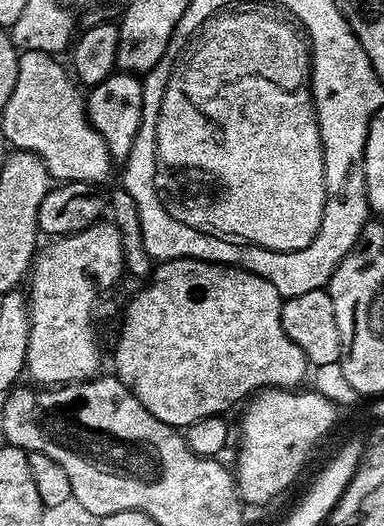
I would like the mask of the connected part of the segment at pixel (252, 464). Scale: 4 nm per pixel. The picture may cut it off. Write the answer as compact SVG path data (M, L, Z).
M265 388L253 395L251 399L243 405L244 417L240 420L240 453L236 456L236 464L234 463L234 475L236 477L236 486L240 490L240 499L244 501L245 505L252 506L252 504L268 504L275 496L280 496L296 479L300 476L300 471L304 468L304 463L308 460L308 455L316 448L316 443L327 434L332 428L332 423L336 420L336 413L338 408L330 401L323 397L322 394L315 390L308 390L308 392L300 392L304 390L289 390L287 388Z

